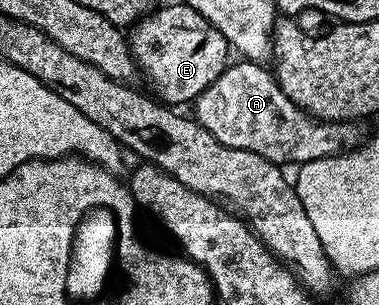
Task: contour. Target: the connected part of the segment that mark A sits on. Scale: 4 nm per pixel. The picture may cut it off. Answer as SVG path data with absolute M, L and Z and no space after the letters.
M234 61L225 67L215 84L195 99L197 122L207 128L219 144L255 152L278 164L330 158L362 145L363 137L357 122L322 122L320 118L312 118L285 95L276 77L265 69L260 62Z

